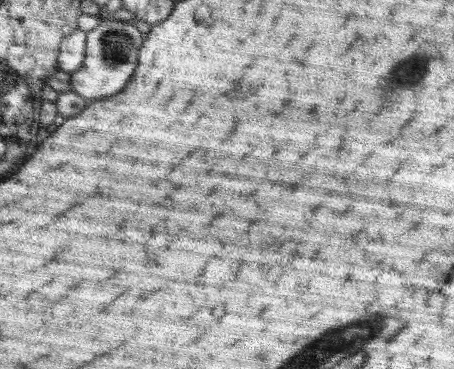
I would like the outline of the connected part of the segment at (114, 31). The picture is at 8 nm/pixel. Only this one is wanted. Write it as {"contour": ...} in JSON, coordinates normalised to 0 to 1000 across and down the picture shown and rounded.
{"contour":[[[227,43],[222,62],[189,89],[187,154],[181,184],[154,198],[154,247],[165,249],[187,276],[238,266],[260,255],[282,228],[300,190],[300,163],[322,92],[282,60],[260,60]]]}

